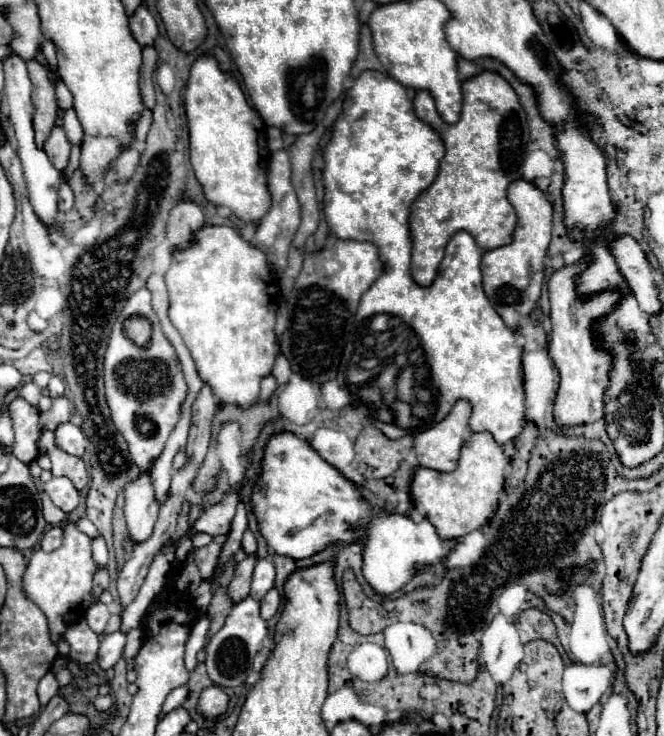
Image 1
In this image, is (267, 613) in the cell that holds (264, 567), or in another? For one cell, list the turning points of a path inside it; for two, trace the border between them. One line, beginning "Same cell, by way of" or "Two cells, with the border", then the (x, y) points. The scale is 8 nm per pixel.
Two cells, with the border (260, 600), (263, 599), (263, 597), (272, 588), (274, 588)

